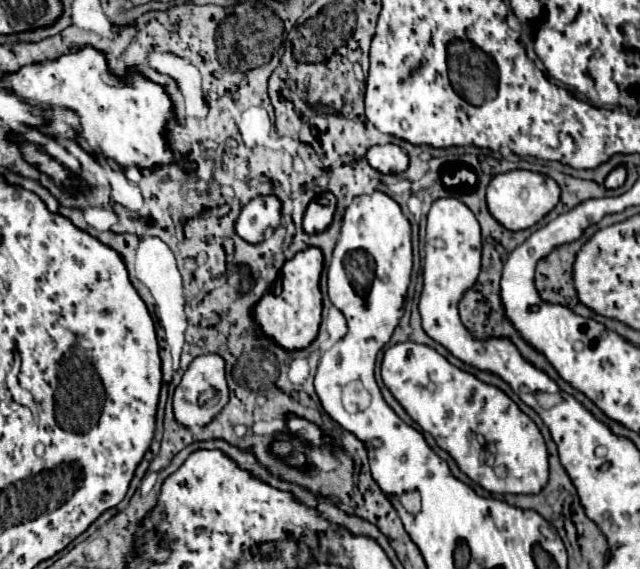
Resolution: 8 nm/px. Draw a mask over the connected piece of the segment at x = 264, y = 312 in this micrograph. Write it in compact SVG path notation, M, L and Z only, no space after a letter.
M308 247L304 251L298 251L298 255L286 261L282 267L280 289L268 291L254 307L254 319L260 331L272 337L280 347L288 351L308 347L318 333L320 313L322 313L322 293L318 287L322 263L324 263L324 257L318 247Z

